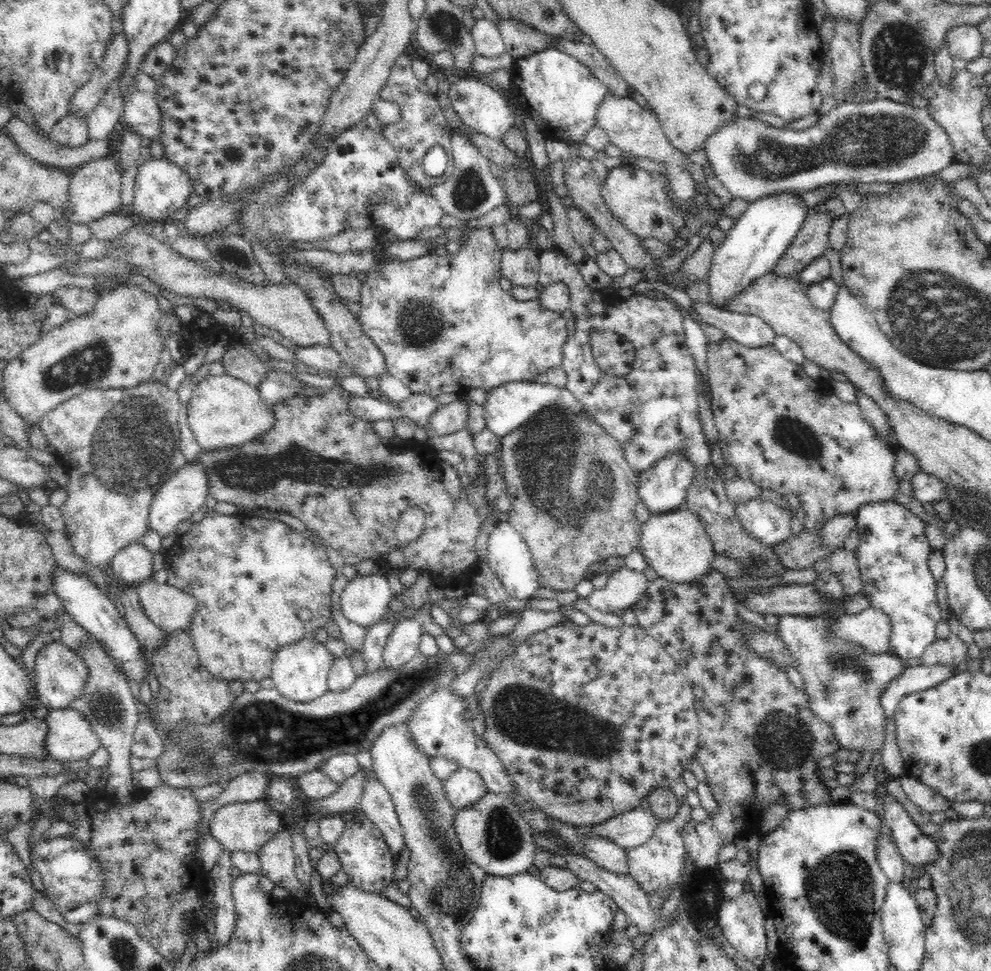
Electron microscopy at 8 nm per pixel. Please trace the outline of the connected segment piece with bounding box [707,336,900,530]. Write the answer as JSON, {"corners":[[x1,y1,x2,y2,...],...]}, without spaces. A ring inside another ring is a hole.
{"corners":[[728,336,719,343,708,344,707,373,709,376,709,386,711,387,715,425,719,432,717,440,722,451,724,463,735,467,738,478,752,480,754,484,760,486,761,490,766,490,766,488,772,489,785,498,792,493,798,495,800,497,800,507,802,507,806,514,803,526,804,530,814,530,817,523,832,519,834,516,840,514,856,513,856,510,862,507,863,504,888,502,888,500,894,501,896,494,899,492,898,480,900,479,895,473,896,447,888,443,887,440,884,440,876,432,875,427,866,420,857,403,840,400,834,394,833,389,830,388,831,382,825,382,818,378,813,379,806,375,802,365,784,358,773,344,760,348,748,348]]}

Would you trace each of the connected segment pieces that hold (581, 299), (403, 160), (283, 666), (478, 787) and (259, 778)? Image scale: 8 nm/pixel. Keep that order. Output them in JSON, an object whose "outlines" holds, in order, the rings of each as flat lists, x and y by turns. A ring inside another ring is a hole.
{"outlines":[[[546,250,539,254,539,279,544,287,555,282,563,282,570,287,569,308,576,318,574,334,569,335,563,346,563,361,561,367,566,371,567,383,565,388,588,409,594,421,602,430,612,435,624,449,627,463,631,465,637,475,648,468,654,467,659,460,666,459,672,454,682,454,693,465,696,471,704,471,711,465,710,449,707,437,703,433,703,424,700,423,698,391,696,383,697,371,694,358,686,345,684,318,668,297,650,298,644,293,634,293,625,300,620,308,606,308,604,296,592,290,586,284,584,277,578,270,576,263,566,256,560,255,557,250],[592,329,614,331,622,335,634,345,634,362,632,370,624,376,609,375,599,367,593,357,589,332]],[[412,55,398,56,389,73,389,78,379,93,381,100,386,101,394,100,394,94,396,94,396,102,401,111,398,123,384,125,381,128,381,136,397,152,397,162,402,169,402,175,420,189,428,189,443,184,454,173,455,158,451,143,453,132,437,96,430,92,424,81,416,78,412,62],[436,145,440,145,448,153,448,166,440,177,430,177,424,173,422,161,428,150]],[[314,638,298,640,294,644,279,648,271,665,270,678,273,680,274,688,282,696,296,702,311,703,329,691,328,673,331,672,335,660,324,643,320,643]],[[464,767,456,768,456,772,444,780,443,789,446,799,457,812,479,803,487,794,484,779,477,772]],[[260,771,239,774,230,780,220,796,214,801,204,804,204,822,214,816,214,812,223,805,262,801,267,797,267,788,271,776]]]}

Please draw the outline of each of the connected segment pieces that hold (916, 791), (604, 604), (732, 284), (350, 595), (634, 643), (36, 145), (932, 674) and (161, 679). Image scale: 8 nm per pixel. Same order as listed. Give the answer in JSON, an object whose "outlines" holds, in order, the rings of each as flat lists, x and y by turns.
{"outlines":[[[904,774,896,779,902,786,908,799,918,808,924,810,924,812,930,814,934,812,945,812,949,810,954,803,948,800,948,798,941,796,937,790,920,782,920,779,914,776]],[[624,567,616,572,607,574,608,583,601,590,594,590,586,599,593,608,598,608,602,612,620,613,625,609,630,609,646,593,649,581,644,573,636,572]],[[781,193,749,202,745,212,727,231,726,238,714,251,706,284,710,291,710,304,725,309,725,300,746,288,756,277,770,272,787,246,800,230,805,216,811,212,800,202,800,195]],[[358,573,341,594,341,610,350,622,368,628,382,620,394,596,385,576]],[[564,621,526,638,515,651,512,656,502,660,487,680,481,703,485,722,482,738,485,746,500,759,512,780,528,795,537,809,551,818,576,827,602,824,616,815,641,807,652,789,671,787,672,782,682,778,684,770,690,770,691,758,697,753,700,728,692,685,678,664,665,652,665,648,643,628,624,623,618,627,606,627,594,622,580,626]],[[13,117,2,130,3,134,11,137,32,160,52,167,60,167,65,171,97,157,112,155,116,148,109,138,89,140,80,147,60,147,48,136,38,134,32,127,16,117]],[[938,664,938,666,909,667,902,676,896,679,883,692,882,705,884,711,892,717,897,704,907,694,920,692,921,690,932,688,944,680,948,680,952,675,956,675,956,665]],[[187,631,168,633,166,644,158,649,152,656,152,663,160,688,152,693,149,707,150,721,158,731,168,732,169,725,176,725,177,721,210,724,212,720,222,716,245,690,242,681,212,676,212,673,201,665,195,644]]]}

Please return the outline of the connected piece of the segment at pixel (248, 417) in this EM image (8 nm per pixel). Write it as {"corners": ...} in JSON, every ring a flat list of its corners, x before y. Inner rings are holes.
{"corners":[[206,375,192,390,187,408,188,425,201,451,242,447,271,430,275,409,260,399,258,389,243,380,221,375]]}

